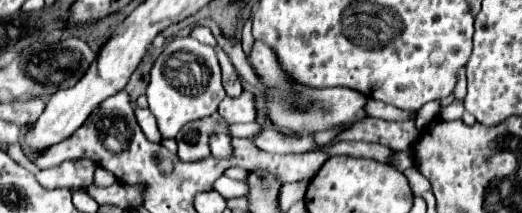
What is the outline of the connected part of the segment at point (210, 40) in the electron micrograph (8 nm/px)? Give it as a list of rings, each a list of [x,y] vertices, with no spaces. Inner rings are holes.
[[[194,26],[194,30],[190,32],[190,36],[196,38],[196,40],[200,40],[200,42],[204,42],[204,44],[216,46],[216,38],[214,38],[214,34],[210,32],[210,28],[206,28],[206,26]]]

